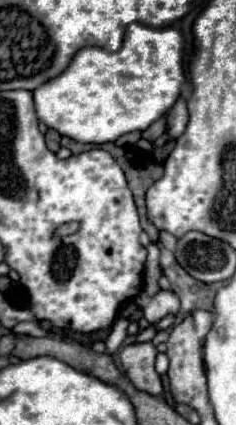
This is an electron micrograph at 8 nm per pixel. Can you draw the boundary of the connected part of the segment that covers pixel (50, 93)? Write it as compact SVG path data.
M131 23L125 31L125 43L117 53L103 51L99 47L79 49L73 57L67 73L55 77L47 85L33 91L37 117L61 135L67 135L79 143L109 143L117 141L121 135L133 131L145 131L151 123L161 119L181 97L181 87L187 83L185 77L185 39L177 29L155 29L141 23Z

